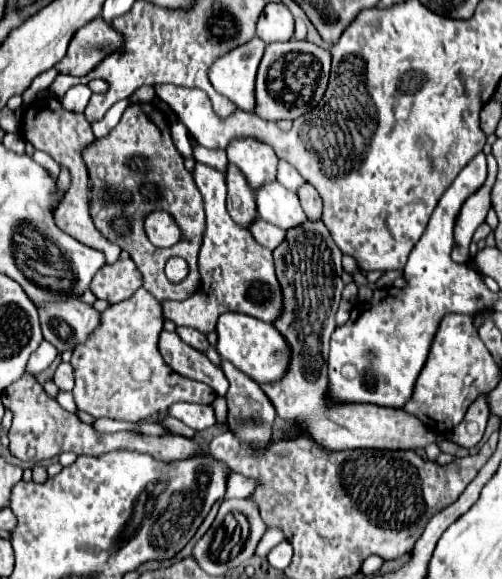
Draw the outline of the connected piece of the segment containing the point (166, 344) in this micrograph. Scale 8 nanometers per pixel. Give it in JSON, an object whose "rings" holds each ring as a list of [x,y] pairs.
{"rings":[[[163,331],[159,337],[159,351],[165,359],[165,363],[181,373],[183,377],[197,379],[205,385],[209,385],[217,395],[225,395],[229,381],[223,377],[223,371],[213,365],[201,351],[189,347],[183,343],[177,333]]]}

